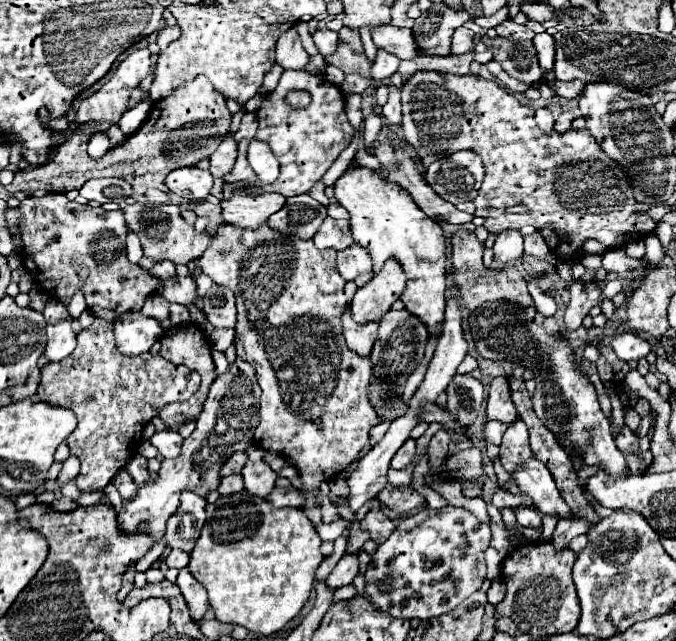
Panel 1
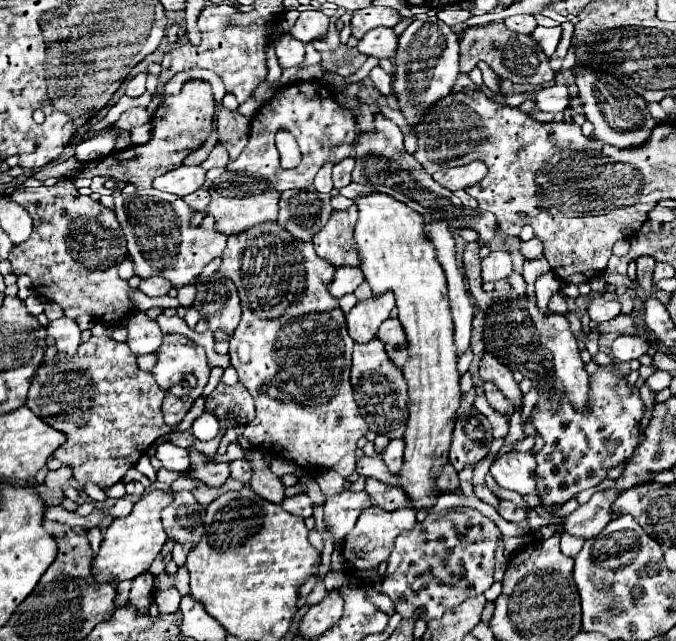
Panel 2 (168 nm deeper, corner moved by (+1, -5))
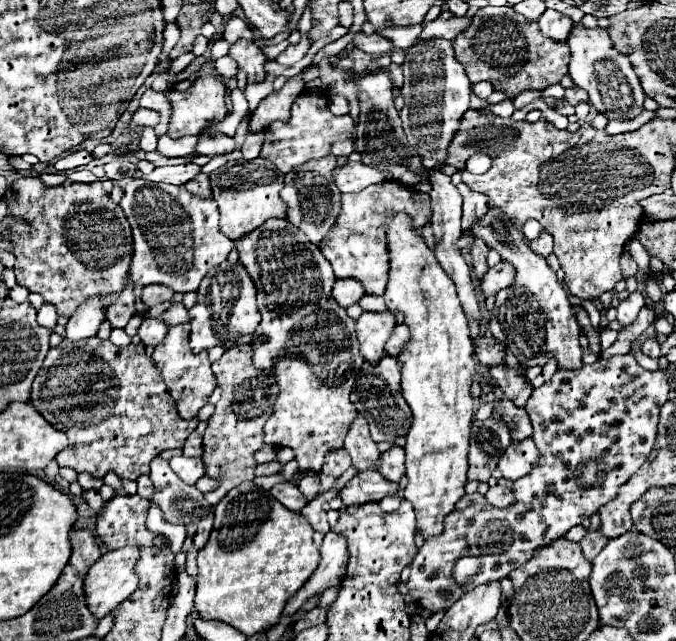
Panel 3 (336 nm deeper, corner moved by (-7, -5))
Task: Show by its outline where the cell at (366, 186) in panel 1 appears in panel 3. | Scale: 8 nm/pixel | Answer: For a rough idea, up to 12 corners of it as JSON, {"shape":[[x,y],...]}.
{"shape":[[405,213],[385,221],[387,309],[411,339],[405,499],[427,539],[465,495],[473,345]]}

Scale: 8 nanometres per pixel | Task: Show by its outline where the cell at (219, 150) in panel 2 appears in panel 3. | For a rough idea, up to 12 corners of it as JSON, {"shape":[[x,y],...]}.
{"shape":[[201,133],[197,153],[210,159],[228,154],[235,143],[223,133]]}

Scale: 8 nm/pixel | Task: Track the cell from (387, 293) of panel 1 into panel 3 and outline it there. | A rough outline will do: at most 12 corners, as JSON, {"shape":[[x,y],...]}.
{"shape":[[363,311],[357,319],[361,355],[377,363],[395,329],[395,311]]}

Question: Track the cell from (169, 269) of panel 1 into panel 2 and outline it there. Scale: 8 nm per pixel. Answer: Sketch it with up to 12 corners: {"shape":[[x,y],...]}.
{"shape":[[165,277],[143,279],[139,291],[149,297],[167,295],[171,283]]}

